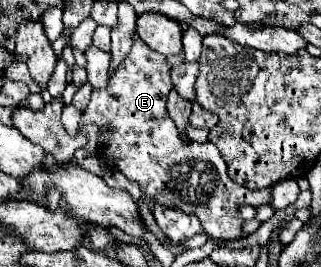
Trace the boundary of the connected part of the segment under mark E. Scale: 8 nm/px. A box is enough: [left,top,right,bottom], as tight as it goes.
[81,37,272,239]

